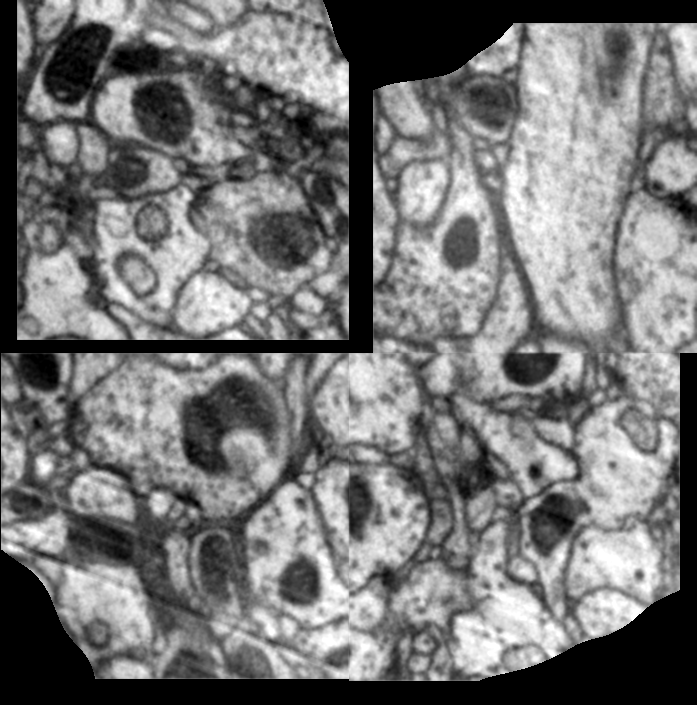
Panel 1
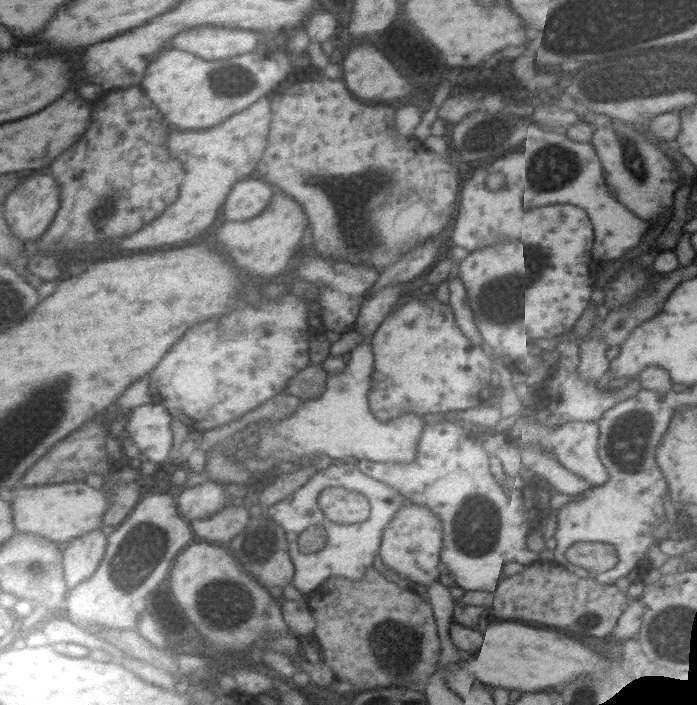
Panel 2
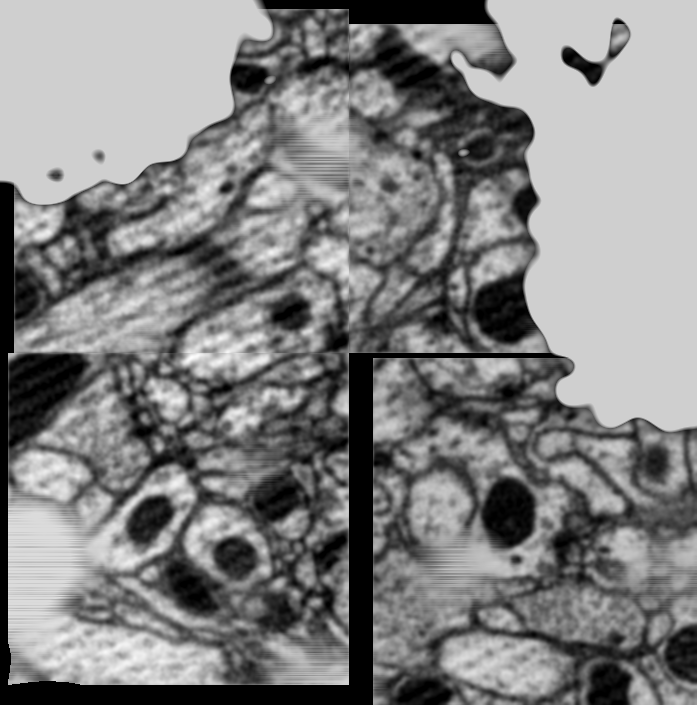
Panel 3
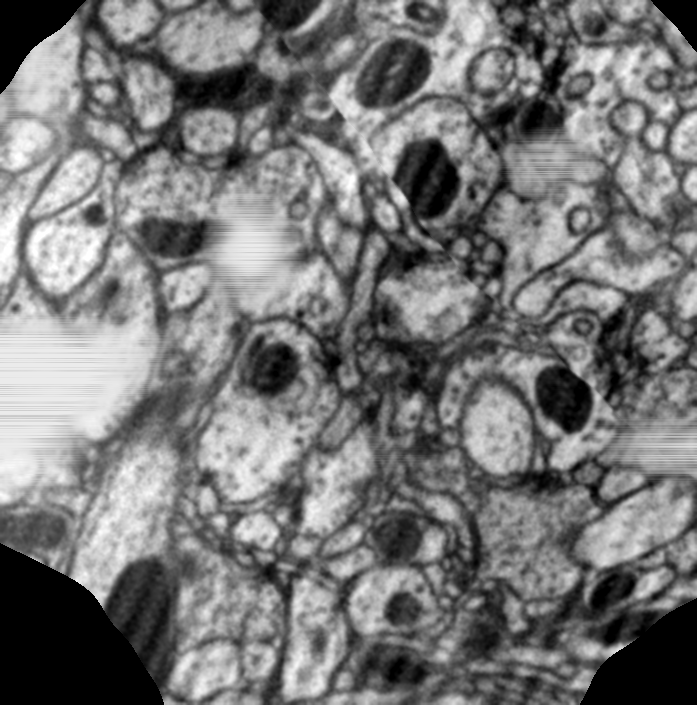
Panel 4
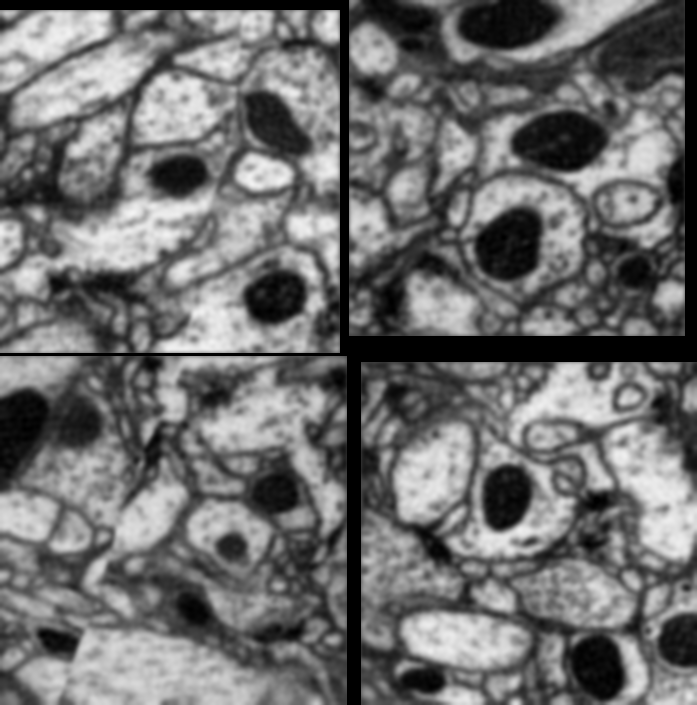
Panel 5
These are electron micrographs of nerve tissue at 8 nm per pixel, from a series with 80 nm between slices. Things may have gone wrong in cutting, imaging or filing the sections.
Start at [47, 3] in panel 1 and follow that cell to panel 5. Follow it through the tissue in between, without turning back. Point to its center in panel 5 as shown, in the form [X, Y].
[74, 536]

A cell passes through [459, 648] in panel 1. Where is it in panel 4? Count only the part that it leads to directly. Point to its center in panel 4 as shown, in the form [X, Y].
[620, 72]

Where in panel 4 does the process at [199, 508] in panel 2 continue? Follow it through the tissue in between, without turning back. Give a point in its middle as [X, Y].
[349, 537]

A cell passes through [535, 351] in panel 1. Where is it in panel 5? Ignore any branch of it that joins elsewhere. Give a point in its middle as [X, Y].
[261, 173]

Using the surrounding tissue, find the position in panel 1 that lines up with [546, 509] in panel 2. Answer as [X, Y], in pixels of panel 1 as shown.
[576, 412]

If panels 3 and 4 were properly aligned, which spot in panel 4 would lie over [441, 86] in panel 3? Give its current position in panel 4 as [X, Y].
[251, 77]

